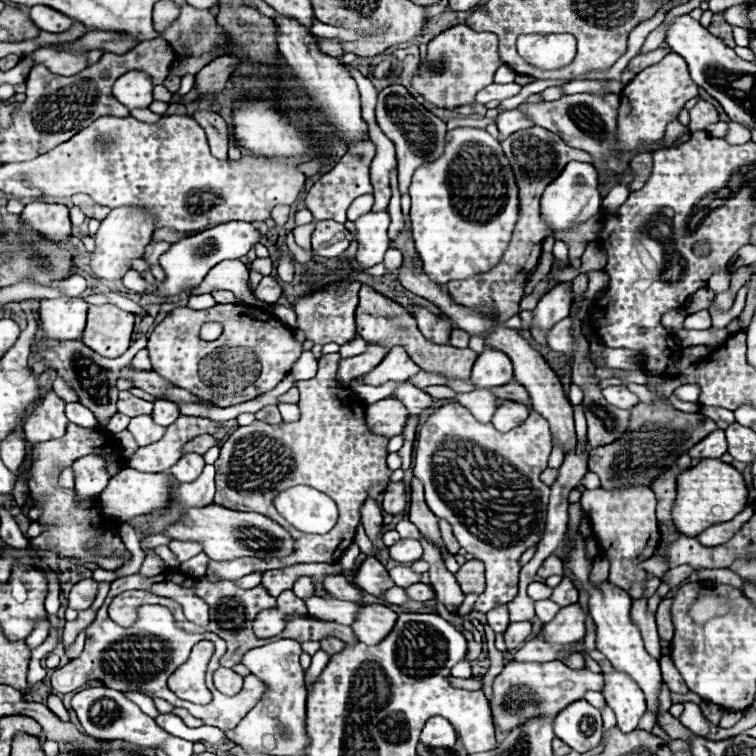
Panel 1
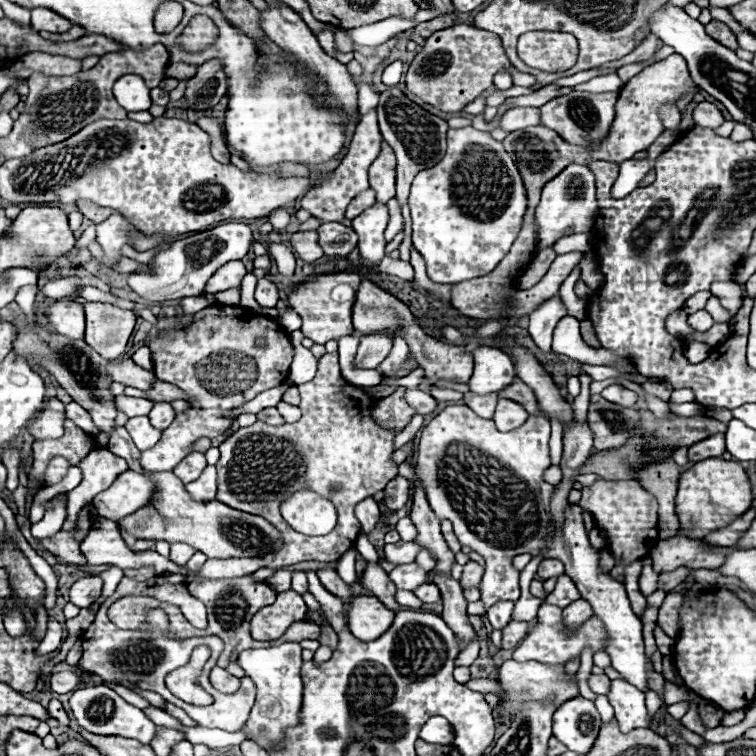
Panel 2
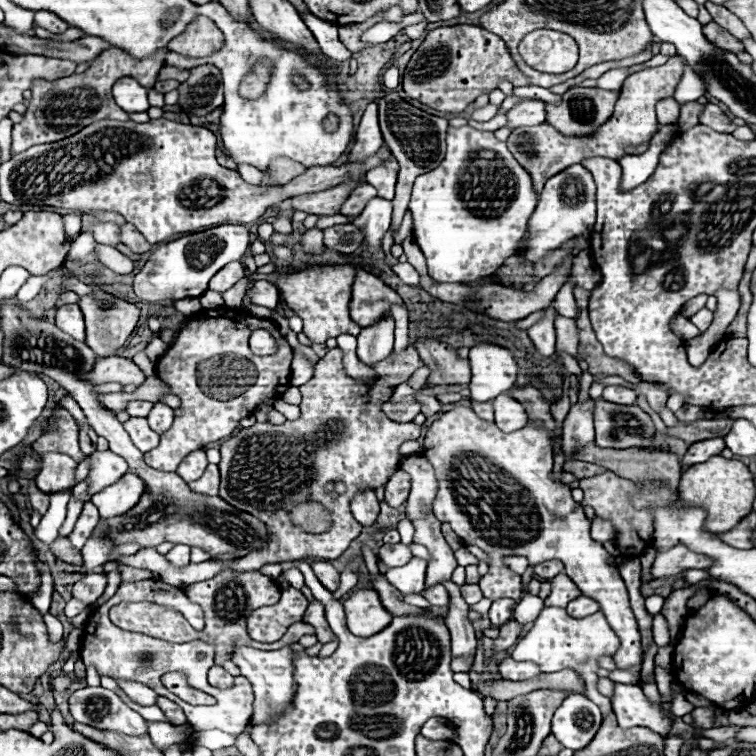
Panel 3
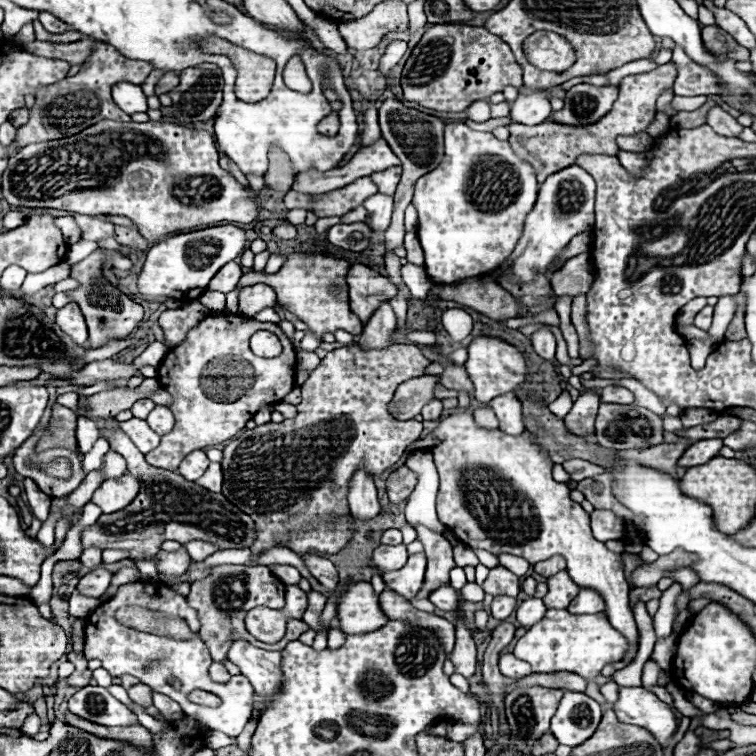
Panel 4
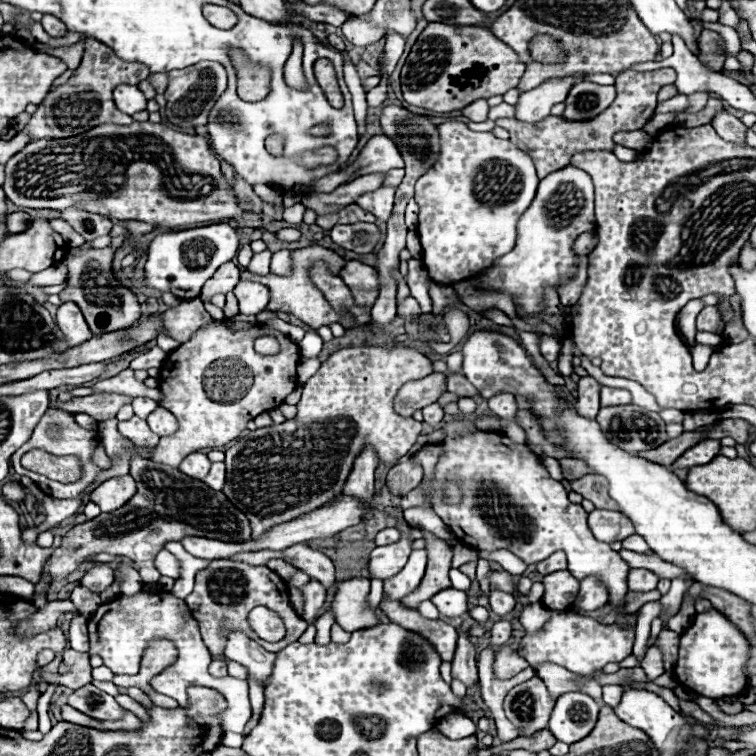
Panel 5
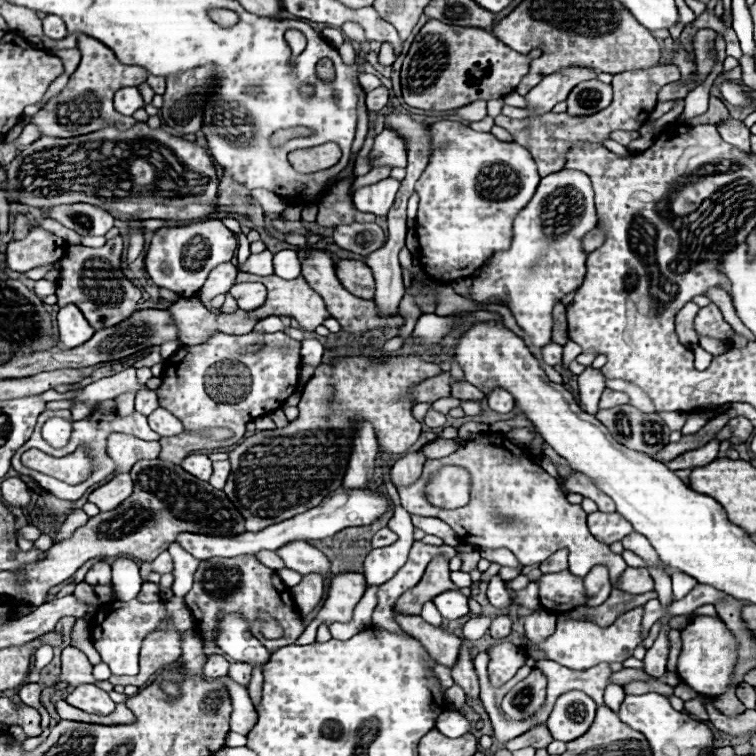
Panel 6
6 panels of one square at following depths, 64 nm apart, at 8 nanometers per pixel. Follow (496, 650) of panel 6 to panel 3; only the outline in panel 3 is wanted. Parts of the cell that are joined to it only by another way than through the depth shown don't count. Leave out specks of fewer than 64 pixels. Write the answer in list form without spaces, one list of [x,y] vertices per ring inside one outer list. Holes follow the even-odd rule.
[[[512,658],[502,660],[500,666],[498,666],[498,670],[500,670],[500,676],[504,680],[514,680],[514,682],[522,682],[522,680],[536,678],[536,676],[542,674],[538,670],[538,666],[534,666],[534,662],[516,662]]]

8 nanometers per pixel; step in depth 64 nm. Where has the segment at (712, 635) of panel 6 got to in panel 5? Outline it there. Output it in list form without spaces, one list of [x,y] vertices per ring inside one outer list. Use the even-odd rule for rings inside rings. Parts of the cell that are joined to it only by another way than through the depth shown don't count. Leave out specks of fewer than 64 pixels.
[[[718,610],[696,614],[690,628],[680,638],[680,654],[674,664],[676,680],[682,686],[692,688],[700,696],[718,700],[726,696],[740,696],[748,688],[748,674],[744,672],[750,658],[750,644],[746,636]]]

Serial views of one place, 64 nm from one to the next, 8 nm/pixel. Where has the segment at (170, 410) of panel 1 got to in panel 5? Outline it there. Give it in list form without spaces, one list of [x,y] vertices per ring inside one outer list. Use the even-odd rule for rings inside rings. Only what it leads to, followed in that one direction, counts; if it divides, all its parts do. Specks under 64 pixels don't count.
[[[158,406],[150,416],[148,416],[148,424],[150,428],[158,434],[158,436],[168,436],[168,434],[174,434],[178,430],[178,422],[176,418],[164,410],[162,406]]]

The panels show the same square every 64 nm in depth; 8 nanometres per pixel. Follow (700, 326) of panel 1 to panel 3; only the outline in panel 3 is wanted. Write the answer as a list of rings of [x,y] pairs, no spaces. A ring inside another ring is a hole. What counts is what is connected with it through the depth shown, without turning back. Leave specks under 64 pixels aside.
[[[702,308],[698,314],[694,314],[694,318],[690,318],[690,322],[692,322],[700,332],[706,332],[708,326],[712,324],[712,318],[714,318],[714,314],[712,314],[710,310]]]

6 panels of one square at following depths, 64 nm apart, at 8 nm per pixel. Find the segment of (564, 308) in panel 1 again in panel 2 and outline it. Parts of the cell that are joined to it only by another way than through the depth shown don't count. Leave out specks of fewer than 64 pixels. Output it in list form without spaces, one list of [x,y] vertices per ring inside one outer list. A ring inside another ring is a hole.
[[[552,296],[548,298],[542,306],[538,306],[538,310],[534,310],[530,314],[530,326],[528,332],[532,336],[532,340],[536,342],[536,346],[542,352],[550,352],[552,346],[552,332],[554,326],[558,324],[560,318],[566,316],[566,306],[562,304],[560,296]]]

